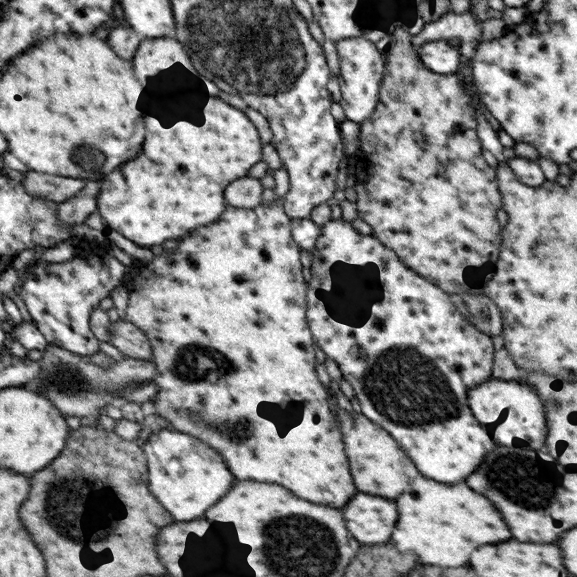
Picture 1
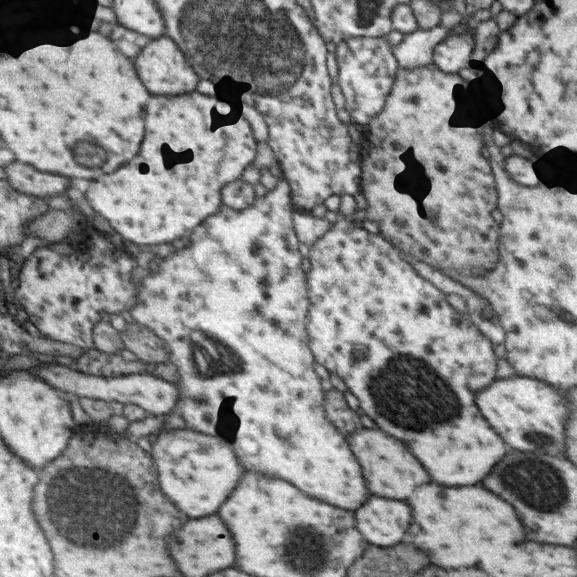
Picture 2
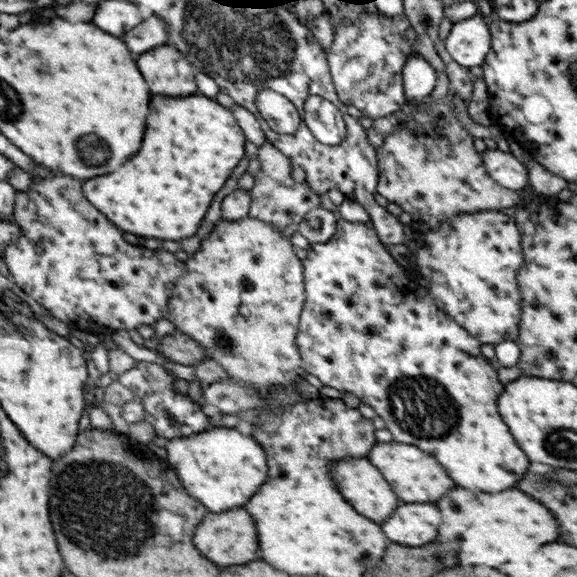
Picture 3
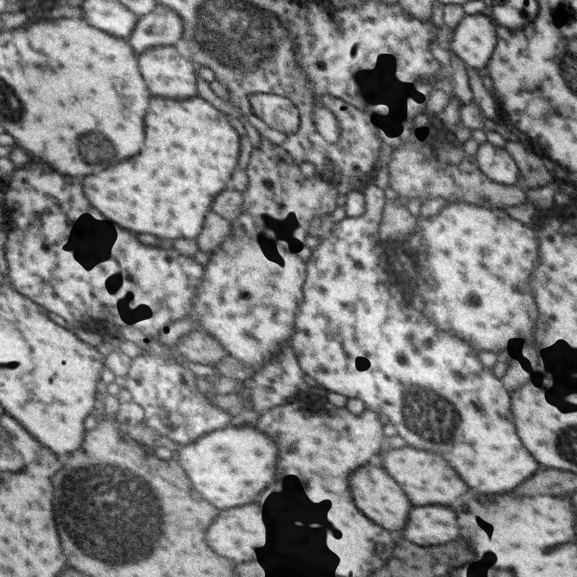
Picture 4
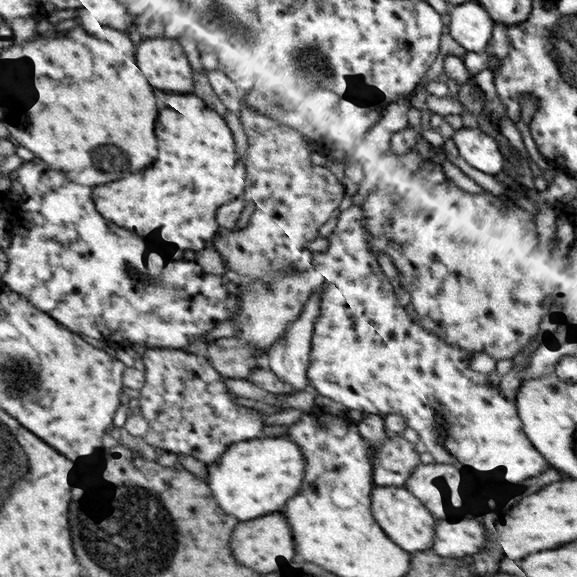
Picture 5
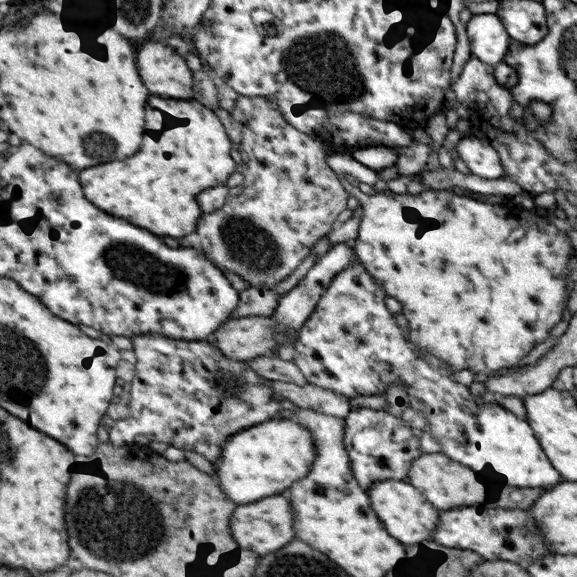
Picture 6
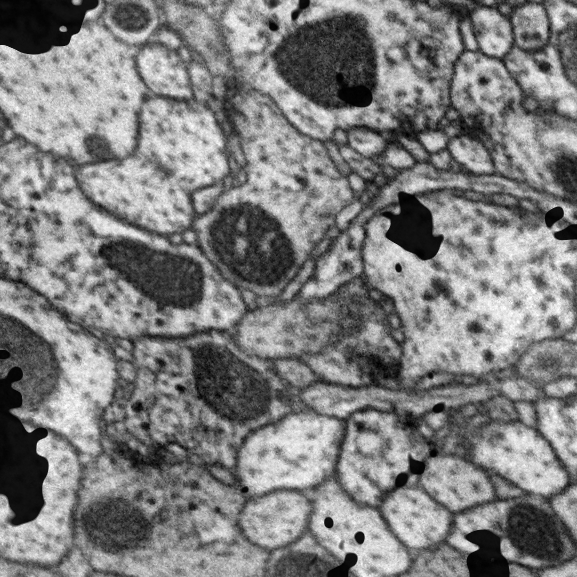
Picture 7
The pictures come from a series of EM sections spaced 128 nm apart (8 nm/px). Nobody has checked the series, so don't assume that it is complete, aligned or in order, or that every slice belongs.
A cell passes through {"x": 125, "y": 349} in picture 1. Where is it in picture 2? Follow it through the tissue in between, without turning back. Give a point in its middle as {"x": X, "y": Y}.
{"x": 138, "y": 339}

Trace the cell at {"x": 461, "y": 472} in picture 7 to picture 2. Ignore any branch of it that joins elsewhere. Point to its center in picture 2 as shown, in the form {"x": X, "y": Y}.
{"x": 392, "y": 473}

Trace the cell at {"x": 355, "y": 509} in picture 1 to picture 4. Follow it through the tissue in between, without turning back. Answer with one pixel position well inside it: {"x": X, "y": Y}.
{"x": 429, "y": 526}

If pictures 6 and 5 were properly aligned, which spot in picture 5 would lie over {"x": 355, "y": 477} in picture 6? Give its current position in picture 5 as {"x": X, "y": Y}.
{"x": 367, "y": 489}

